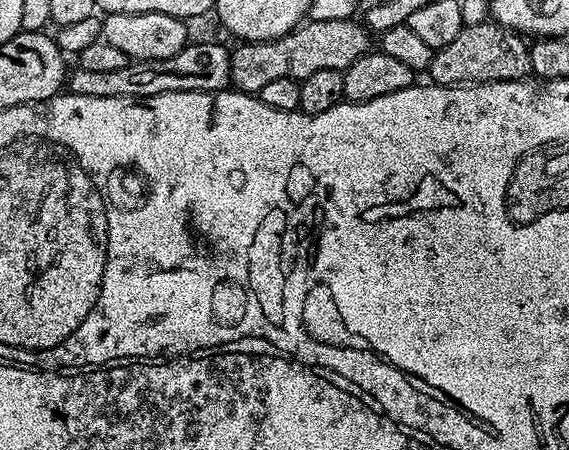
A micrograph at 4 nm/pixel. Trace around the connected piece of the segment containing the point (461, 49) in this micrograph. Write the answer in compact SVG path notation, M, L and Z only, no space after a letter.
M496 22L488 23L466 23L448 46L436 49L427 69L428 79L442 86L490 84L526 79L531 73L529 44L510 28L504 28L502 24Z

